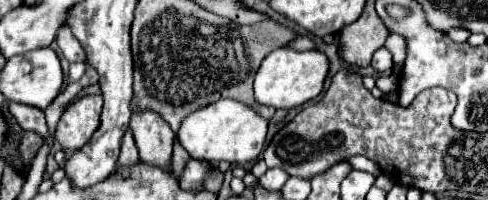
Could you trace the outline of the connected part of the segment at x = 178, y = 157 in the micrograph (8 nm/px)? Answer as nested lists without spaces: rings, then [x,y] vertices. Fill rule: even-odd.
[[[175,141],[175,147],[173,147],[173,169],[175,169],[175,177],[179,177],[179,175],[181,175],[183,165],[185,165],[189,159],[191,159],[191,157],[189,157],[189,153],[185,153],[185,151],[183,151],[183,147]]]

